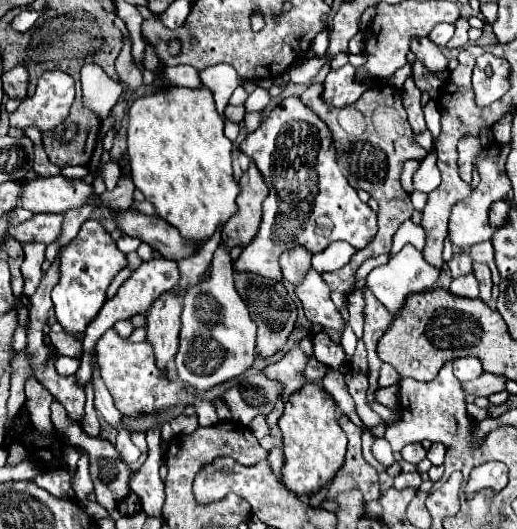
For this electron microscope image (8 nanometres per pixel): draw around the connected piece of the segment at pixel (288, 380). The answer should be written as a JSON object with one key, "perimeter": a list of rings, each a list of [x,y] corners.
{"perimeter":[[[295,343],[295,347],[281,361],[277,361],[261,371],[269,379],[283,381],[283,393],[279,393],[279,405],[275,405],[275,409],[267,415],[267,425],[271,425],[271,429],[277,425],[277,419],[283,413],[285,401],[307,383],[307,377],[305,377],[307,361],[309,361],[309,357],[303,353],[301,345]]]}

